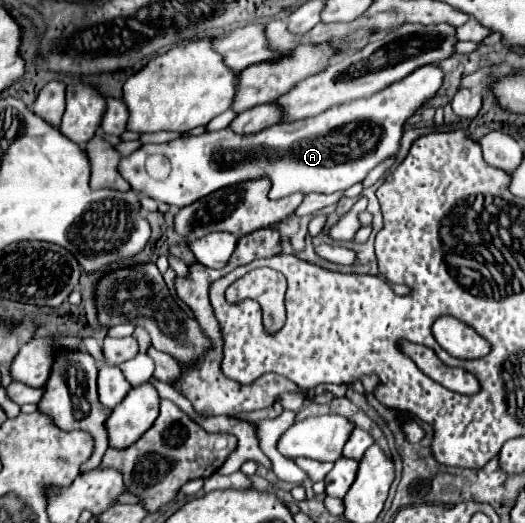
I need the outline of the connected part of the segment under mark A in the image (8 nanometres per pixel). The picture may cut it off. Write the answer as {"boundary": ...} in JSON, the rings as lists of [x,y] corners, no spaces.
{"boundary":[[[430,64],[426,68],[416,68],[410,76],[398,80],[396,84],[384,88],[378,94],[372,94],[370,98],[360,98],[348,104],[332,106],[320,116],[304,118],[292,124],[274,124],[274,128],[266,128],[254,136],[238,136],[230,128],[224,128],[218,132],[208,132],[192,138],[178,138],[164,144],[144,144],[136,152],[120,160],[118,172],[134,192],[154,198],[158,202],[166,202],[174,208],[188,206],[218,188],[262,176],[268,176],[272,180],[270,188],[272,200],[290,196],[298,190],[304,194],[308,192],[332,194],[338,190],[346,190],[356,182],[362,182],[376,164],[398,152],[398,142],[402,136],[404,122],[420,108],[422,102],[426,102],[438,92],[442,80],[444,80],[442,68],[438,64]]]}

